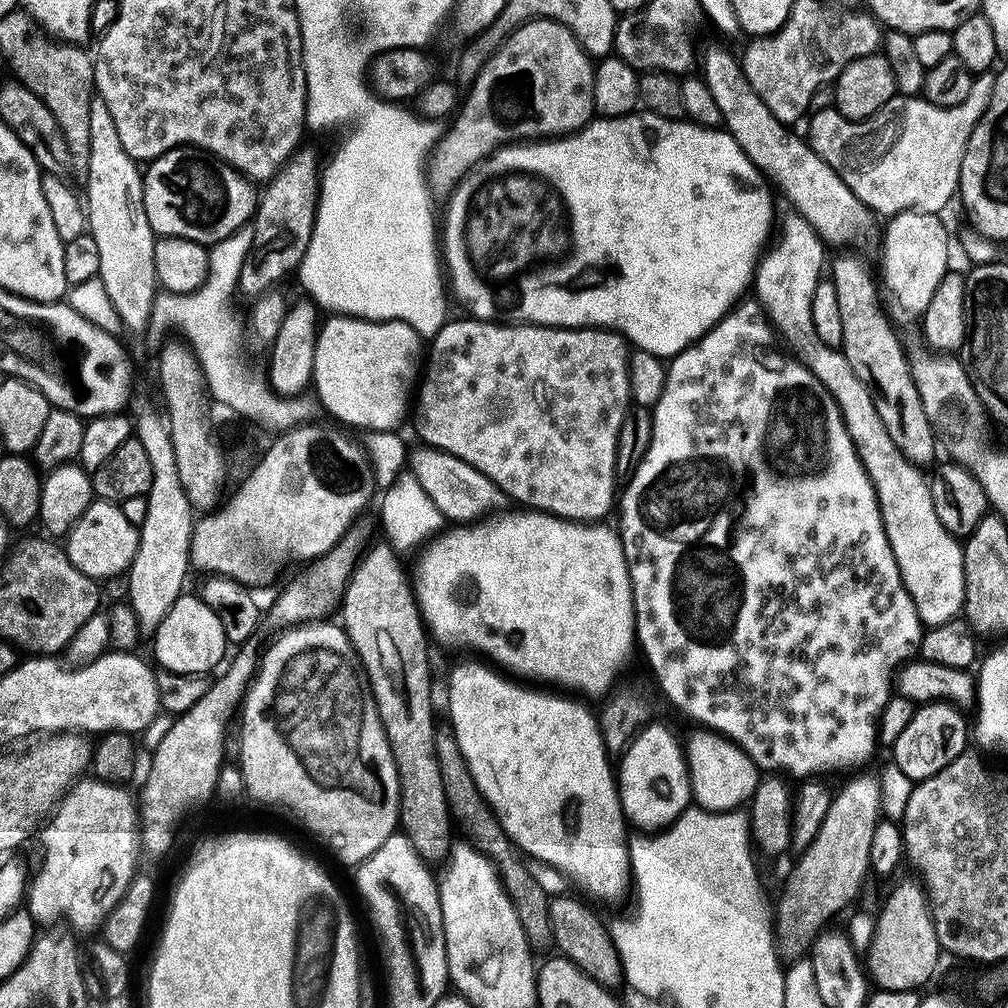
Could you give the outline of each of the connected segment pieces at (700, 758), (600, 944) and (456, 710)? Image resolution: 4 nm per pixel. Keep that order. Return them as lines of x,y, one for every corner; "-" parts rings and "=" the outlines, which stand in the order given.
696,730
686,740
686,755
695,803
707,812
730,812
744,806
740,804
747,805
762,783
762,773
754,761
739,746
717,733
=
571,894
557,896
550,906
550,926
555,947
560,947
559,955
563,959
574,962
594,982
604,988
619,989
619,984
625,983
624,967
612,941
611,931
600,921
596,912
591,912
580,900
575,900
=
479,663
458,665
452,672
452,685
448,688
448,708
452,711
450,724
458,738
458,746
462,746
462,754
466,754
466,762
474,774
475,791
482,793
486,798
486,802
500,819
500,825
525,857
541,860
554,866
571,883
573,880
582,891
589,892
596,900
605,900
606,903
612,904
615,900
622,899
627,892
629,895
630,885
633,883
632,859
628,856
629,829
626,827
624,811
620,805
618,776
614,771
614,764
611,764
613,761
610,759
607,746
604,744
597,713
592,713
584,705
587,703
581,702
579,699
569,698
564,694
553,694
551,691
548,691
549,693
535,692
532,689
535,687
525,686
523,683
501,674
495,667
489,666
487,663

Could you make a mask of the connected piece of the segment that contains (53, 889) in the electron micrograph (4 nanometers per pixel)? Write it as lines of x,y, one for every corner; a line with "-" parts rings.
81,778
43,825
39,836
44,847
44,861
31,877
26,897
26,910
36,919
37,925
56,926
59,920
65,920
69,924
65,925
73,933
99,933
108,915
116,909
118,902
122,902
126,890
130,890
138,875
136,867
142,859
141,823
137,797
131,796
126,789
118,784
107,784
104,780

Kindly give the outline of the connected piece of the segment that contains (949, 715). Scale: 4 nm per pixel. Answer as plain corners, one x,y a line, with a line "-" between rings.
932,703
917,707
916,717
906,726
902,738
894,745
896,752
896,768
911,782
919,782
934,778
934,774
942,774
946,766
950,766
959,756
969,751
970,724
965,713
946,703

